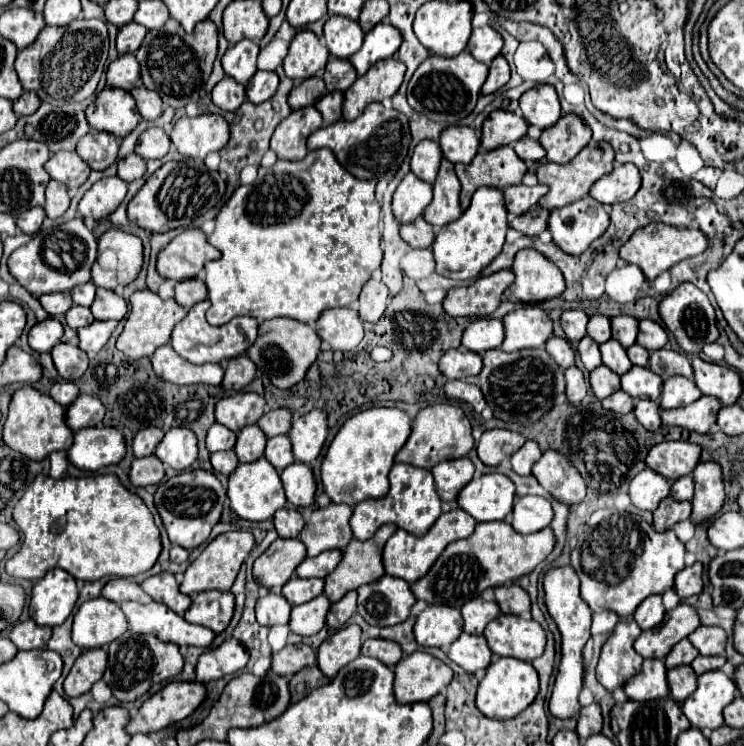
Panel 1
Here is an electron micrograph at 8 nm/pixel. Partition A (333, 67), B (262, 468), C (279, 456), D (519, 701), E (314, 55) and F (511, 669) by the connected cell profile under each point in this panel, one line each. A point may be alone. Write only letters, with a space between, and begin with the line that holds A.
A
B
C
D F
E

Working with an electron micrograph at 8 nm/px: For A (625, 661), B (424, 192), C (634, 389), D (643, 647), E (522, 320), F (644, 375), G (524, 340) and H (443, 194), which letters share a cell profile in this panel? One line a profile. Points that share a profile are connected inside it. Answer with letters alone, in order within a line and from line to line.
A
B
C F
D
E G
H

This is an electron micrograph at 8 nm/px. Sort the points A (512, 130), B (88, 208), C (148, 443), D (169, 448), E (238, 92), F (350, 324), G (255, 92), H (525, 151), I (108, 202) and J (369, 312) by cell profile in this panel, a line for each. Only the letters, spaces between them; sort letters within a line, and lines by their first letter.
A
B I
C
D
E
F
G
H
J

